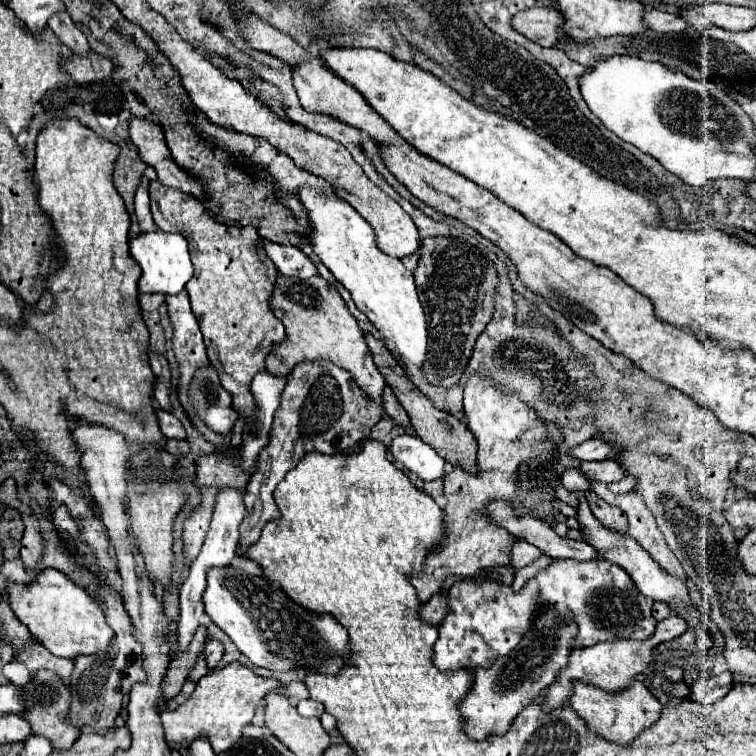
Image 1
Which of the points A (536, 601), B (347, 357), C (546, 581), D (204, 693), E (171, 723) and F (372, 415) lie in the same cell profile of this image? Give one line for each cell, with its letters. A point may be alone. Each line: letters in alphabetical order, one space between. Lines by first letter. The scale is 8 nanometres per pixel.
A C
B
D E
F

